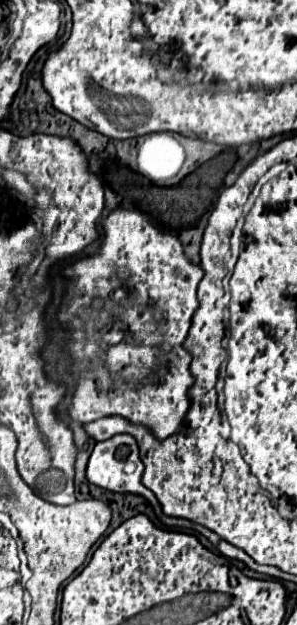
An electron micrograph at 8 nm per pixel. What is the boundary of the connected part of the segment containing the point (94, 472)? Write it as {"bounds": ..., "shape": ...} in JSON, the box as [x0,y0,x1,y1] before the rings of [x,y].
{"bounds":[86,435,188,529],"shape":[[[114,435],[106,441],[100,441],[96,443],[92,455],[90,455],[90,461],[88,461],[88,467],[86,467],[86,479],[102,489],[108,489],[108,491],[114,491],[114,493],[138,493],[142,497],[146,497],[156,513],[156,517],[166,525],[166,527],[176,527],[176,529],[182,529],[188,521],[184,519],[174,519],[174,517],[168,517],[162,513],[162,507],[156,499],[156,495],[152,491],[146,489],[146,485],[142,483],[142,473],[144,473],[144,463],[140,459],[140,451],[138,451],[138,443],[132,435]]]}

